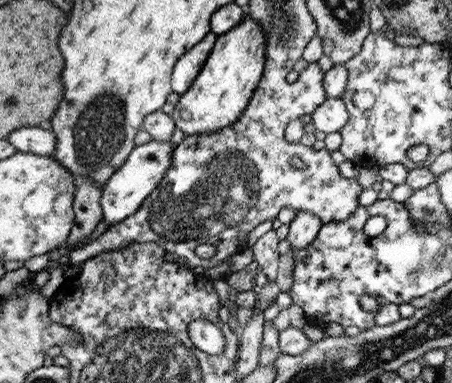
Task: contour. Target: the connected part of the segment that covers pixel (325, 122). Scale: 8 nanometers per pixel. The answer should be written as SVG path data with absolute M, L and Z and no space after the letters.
M325 98L310 114L314 131L324 134L337 132L347 122L347 109L341 98Z

